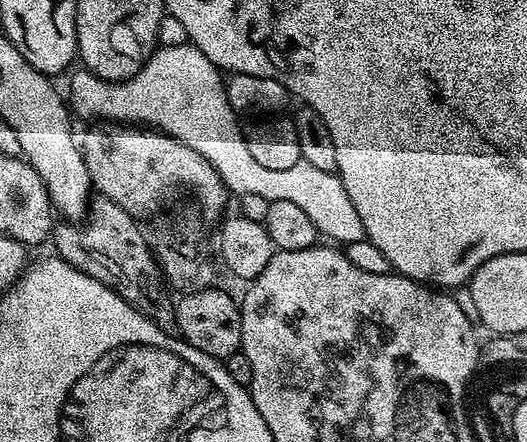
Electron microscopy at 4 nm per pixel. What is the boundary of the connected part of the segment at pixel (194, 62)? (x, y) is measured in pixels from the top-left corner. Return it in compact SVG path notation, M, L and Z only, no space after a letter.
M161 45L152 51L143 68L125 82L107 82L89 70L77 70L68 86L68 94L66 90L71 113L77 119L96 118L92 120L155 128L206 156L233 195L253 194L262 196L269 203L290 200L314 220L317 231L328 237L325 239L336 244L365 241L362 219L354 204L350 204L350 196L346 196L339 174L322 172L322 168L314 168L314 164L303 160L294 164L294 168L271 170L262 168L262 164L250 156L241 123L236 123L238 114L227 100L222 71L198 47Z

